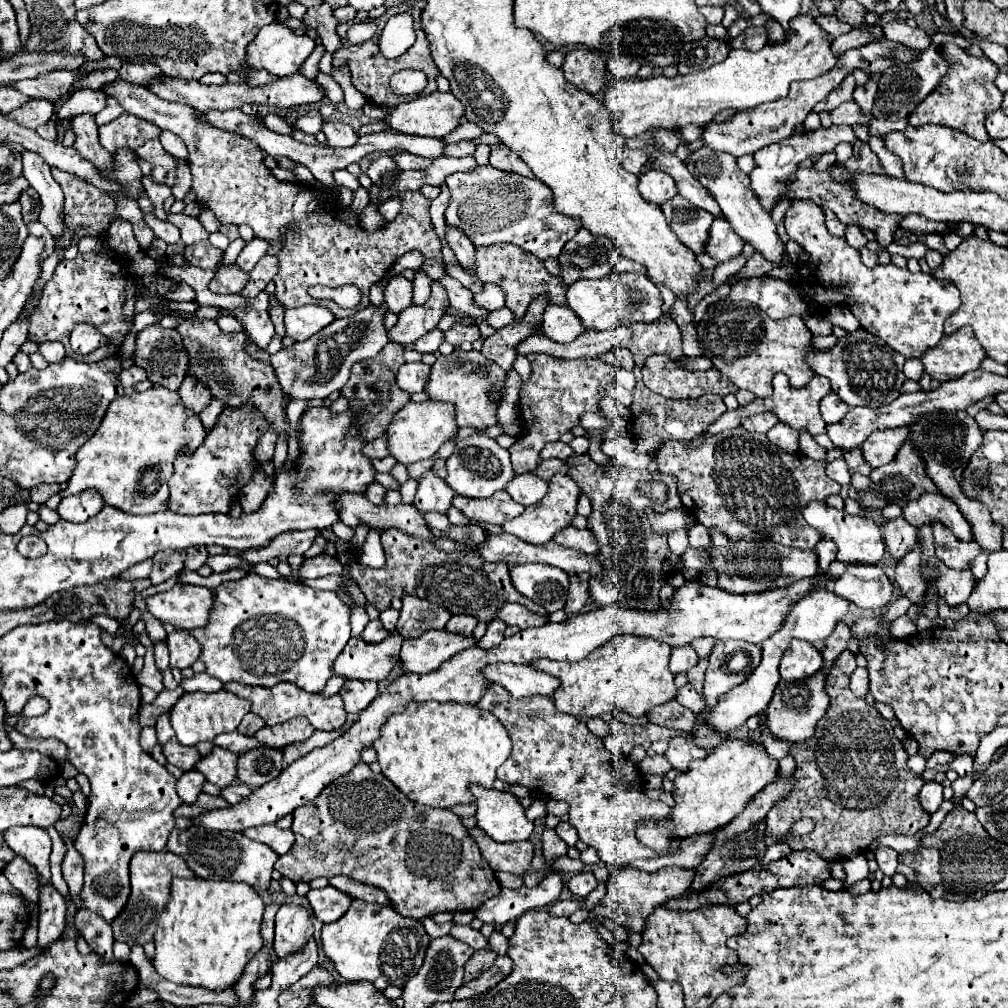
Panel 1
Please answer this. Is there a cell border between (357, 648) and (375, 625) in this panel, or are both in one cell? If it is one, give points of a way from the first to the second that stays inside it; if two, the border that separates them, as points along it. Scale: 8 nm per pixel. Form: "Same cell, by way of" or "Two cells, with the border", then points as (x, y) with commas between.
Two cells, with the border (360, 637), (362, 638), (362, 640), (365, 640), (366, 642), (378, 643), (382, 640), (385, 640), (389, 635)

